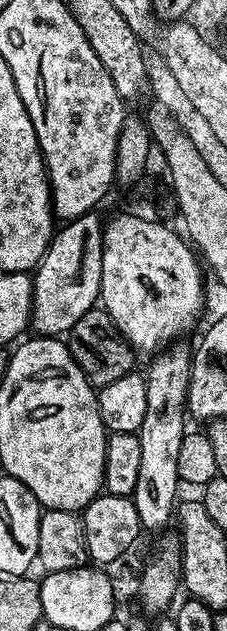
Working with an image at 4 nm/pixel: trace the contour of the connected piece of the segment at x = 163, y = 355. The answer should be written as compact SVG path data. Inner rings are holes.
M172 345L159 352L156 359L146 370L146 417L142 420L139 429L140 444L142 445L142 462L138 469L138 485L134 485L134 493L131 501L138 509L140 526L145 532L160 531L168 522L173 522L174 512L178 507L176 490L182 487L178 477L178 448L182 446L182 441L186 434L184 419L188 409L188 386L190 385L190 369L192 368L192 351L189 348L180 347L184 345Z

